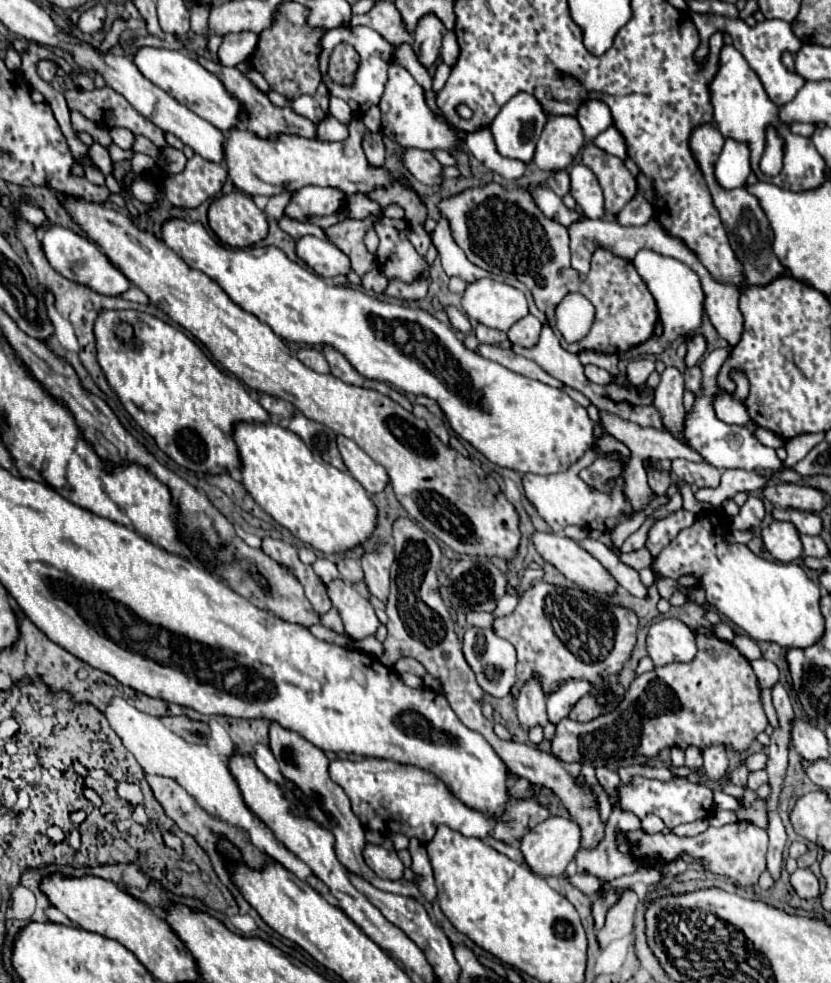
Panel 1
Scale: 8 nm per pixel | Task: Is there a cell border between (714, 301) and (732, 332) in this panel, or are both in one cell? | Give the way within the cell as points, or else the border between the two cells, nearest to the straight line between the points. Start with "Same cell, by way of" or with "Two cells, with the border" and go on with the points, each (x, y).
Same cell, by way of (724, 314)

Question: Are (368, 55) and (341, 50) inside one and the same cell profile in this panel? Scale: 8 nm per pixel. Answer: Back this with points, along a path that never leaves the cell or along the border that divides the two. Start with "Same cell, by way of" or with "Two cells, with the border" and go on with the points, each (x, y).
Two cells, with the border (353, 81), (359, 64), (359, 54), (348, 43), (342, 42), (335, 47), (334, 53), (330, 58), (329, 70)

